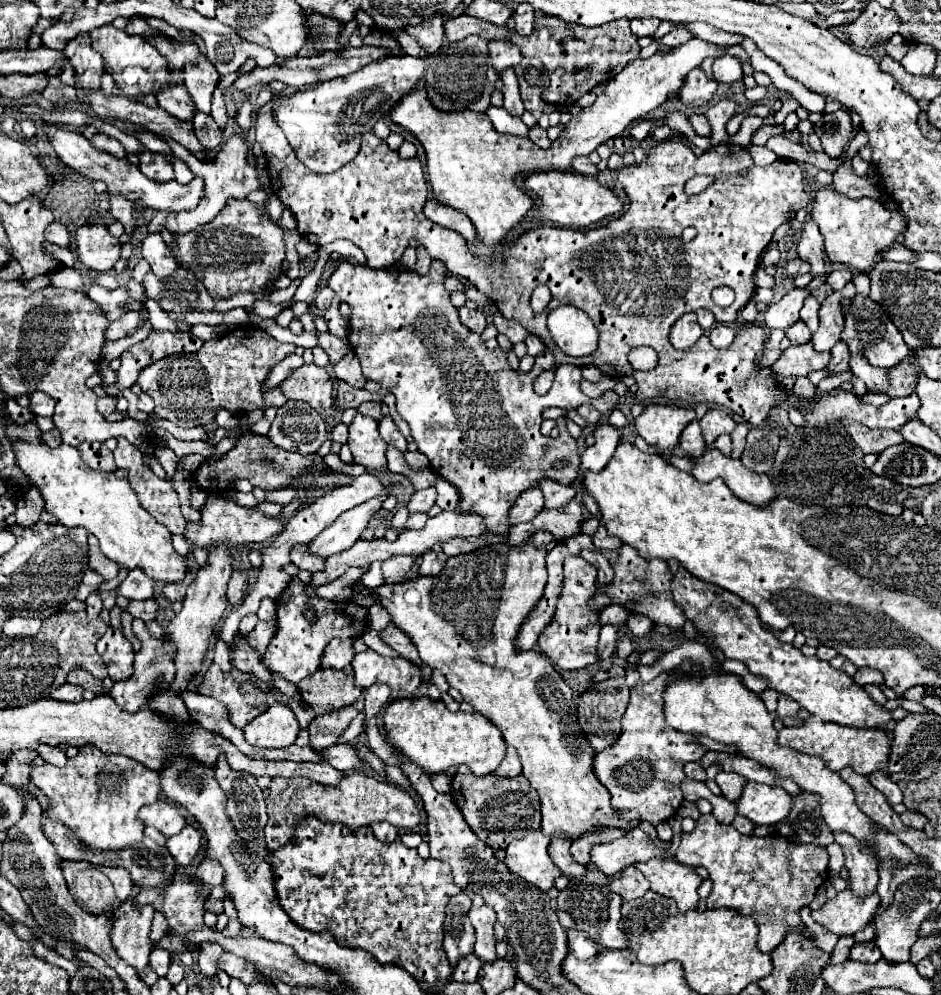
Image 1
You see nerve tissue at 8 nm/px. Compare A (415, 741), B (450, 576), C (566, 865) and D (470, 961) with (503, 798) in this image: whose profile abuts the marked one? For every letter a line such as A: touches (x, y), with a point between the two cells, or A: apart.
A: touches (474, 772)
B: touches (538, 797)
C: apart
D: apart

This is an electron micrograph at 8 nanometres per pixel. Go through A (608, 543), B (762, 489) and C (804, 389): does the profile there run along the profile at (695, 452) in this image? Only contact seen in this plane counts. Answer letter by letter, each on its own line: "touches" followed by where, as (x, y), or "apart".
A: apart
B: touches (702, 455)
C: apart

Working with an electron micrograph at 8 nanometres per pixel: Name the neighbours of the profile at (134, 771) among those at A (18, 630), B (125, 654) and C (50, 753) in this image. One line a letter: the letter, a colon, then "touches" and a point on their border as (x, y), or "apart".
A: apart
B: apart
C: touches (57, 765)

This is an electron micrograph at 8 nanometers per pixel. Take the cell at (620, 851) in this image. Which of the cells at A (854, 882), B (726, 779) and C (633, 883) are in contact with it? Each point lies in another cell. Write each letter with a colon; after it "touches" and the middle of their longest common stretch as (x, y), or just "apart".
A: apart
B: apart
C: touches (620, 871)

